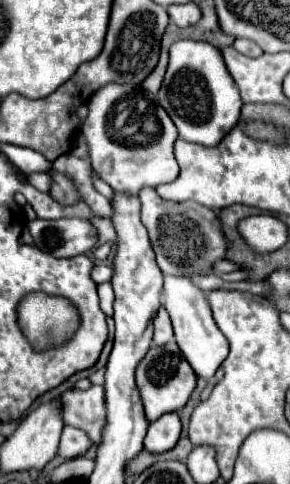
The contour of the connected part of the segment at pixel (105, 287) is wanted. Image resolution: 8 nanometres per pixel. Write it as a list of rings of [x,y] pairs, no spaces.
[[[104,282],[98,286],[98,296],[100,296],[100,308],[106,316],[112,316],[114,310],[112,310],[112,304],[114,304],[114,290],[112,290],[112,284],[110,282]]]

